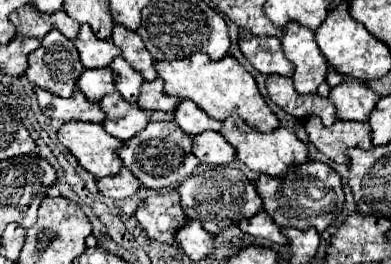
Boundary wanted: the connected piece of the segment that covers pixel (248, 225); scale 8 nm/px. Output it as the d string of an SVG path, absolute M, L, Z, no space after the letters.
M266 211L256 213L252 219L244 219L238 225L244 233L254 235L254 237L262 237L268 239L270 243L278 243L278 245L286 245L288 237L282 233L282 229L272 221L272 217Z

